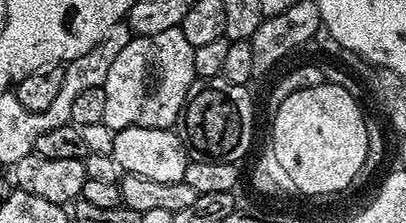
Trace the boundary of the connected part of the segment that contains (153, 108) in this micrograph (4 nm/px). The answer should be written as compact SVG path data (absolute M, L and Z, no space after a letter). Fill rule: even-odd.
M180 27L166 28L155 36L134 36L114 56L110 72L104 81L106 112L104 123L114 132L131 126L142 128L175 127L180 121L180 109L186 100L190 84L197 79L194 72L196 47L182 36Z

